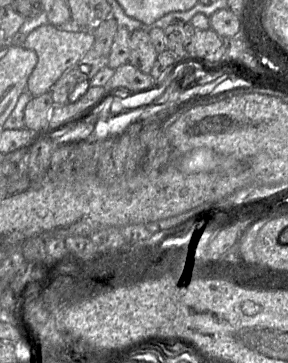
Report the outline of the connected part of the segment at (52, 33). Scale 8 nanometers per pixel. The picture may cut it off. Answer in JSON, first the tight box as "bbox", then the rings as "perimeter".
{"bbox":[23,21,94,96],"perimeter":[[[45,21],[28,26],[23,46],[37,54],[37,63],[27,80],[26,92],[31,96],[50,92],[60,77],[88,52],[93,43],[94,35],[91,29],[67,31]]]}

